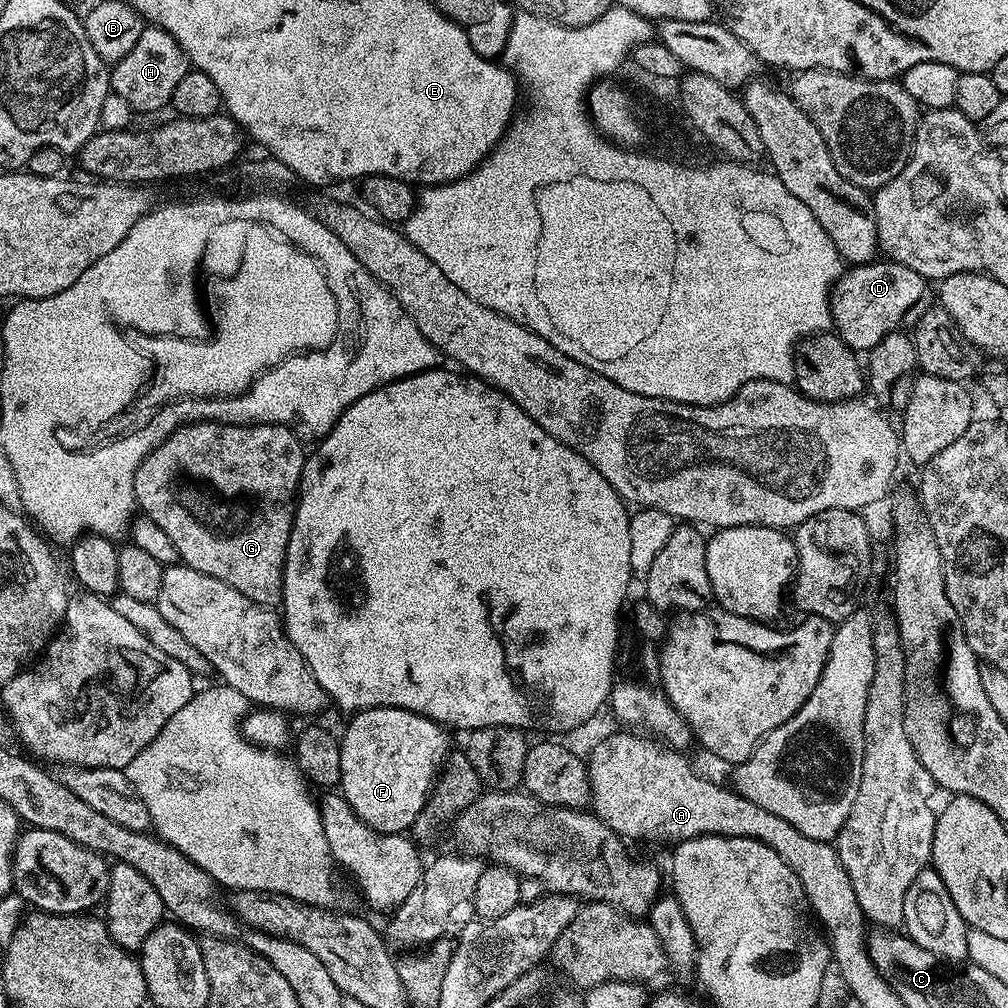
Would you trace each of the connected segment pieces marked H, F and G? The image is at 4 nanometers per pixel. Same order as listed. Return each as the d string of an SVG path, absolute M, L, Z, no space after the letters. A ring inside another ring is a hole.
M145 26L134 50L111 65L110 88L130 102L133 113L156 112L171 105L178 82L186 78L189 70L188 56L172 35L161 28Z
M365 708L355 713L349 720L352 721L349 722L348 729L345 730L344 736L341 735L339 737L341 750L341 780L338 785L339 791L342 793L345 802L354 810L354 814L358 814L358 818L366 826L370 826L379 832L407 833L409 829L411 829L413 822L418 818L420 811L427 806L428 798L432 794L440 769L450 754L447 736L449 733L446 731L445 725L438 724L436 721L426 718L422 714L411 712L405 708Z
M200 420L197 424L187 424L176 432L171 432L154 451L145 458L142 466L138 466L134 478L134 494L139 511L149 516L162 531L174 542L176 555L189 568L198 570L202 574L210 574L210 578L218 578L218 582L226 582L234 586L246 598L250 598L255 604L276 606L284 599L284 559L286 558L286 546L290 542L292 523L296 517L296 501L300 490L300 479L304 473L304 461L306 448L299 436L291 428L281 424L219 424L213 420Z

